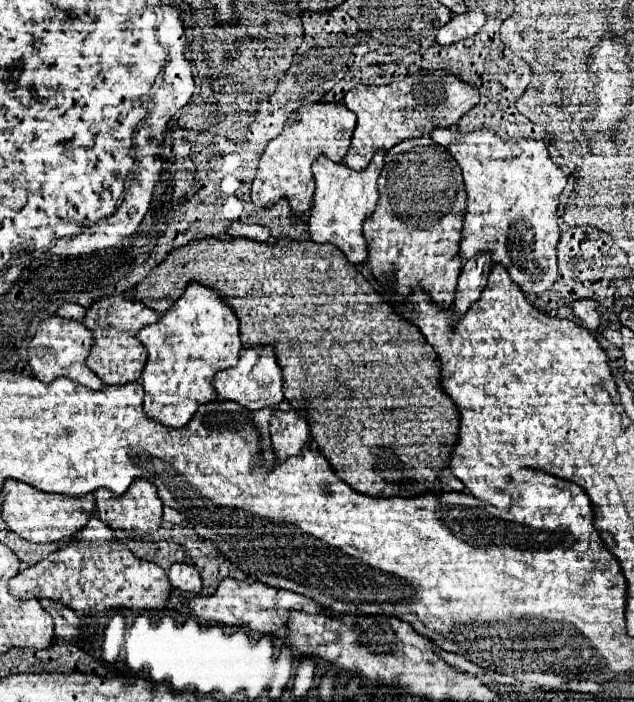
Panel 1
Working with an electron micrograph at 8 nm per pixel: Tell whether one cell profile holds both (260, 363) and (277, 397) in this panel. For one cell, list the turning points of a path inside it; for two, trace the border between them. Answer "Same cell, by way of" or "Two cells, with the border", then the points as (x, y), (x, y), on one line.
Same cell, by way of (278, 383)

